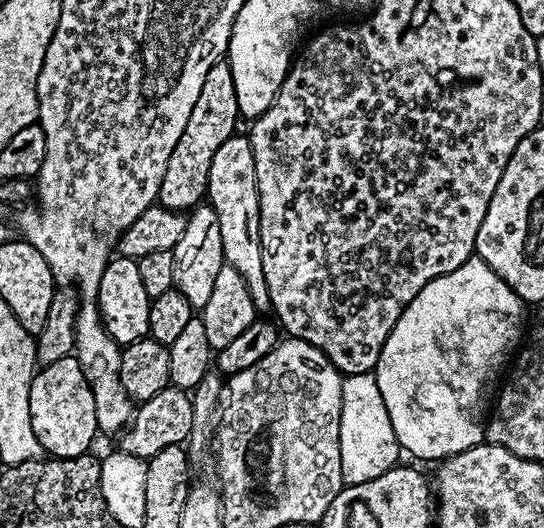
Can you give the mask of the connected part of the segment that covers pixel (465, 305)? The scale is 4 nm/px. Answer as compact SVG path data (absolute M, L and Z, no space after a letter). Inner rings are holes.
M476 255L468 257L459 267L455 267L455 271L431 279L431 283L427 283L427 287L423 287L423 291L419 291L419 295L415 295L415 299L411 299L411 303L405 307L403 315L399 315L391 335L387 335L387 343L383 343L383 351L379 355L375 370L379 391L383 395L383 404L387 407L387 415L391 415L391 427L395 427L397 442L403 446L406 454L410 453L411 456L418 457L421 461L440 463L446 457L454 457L455 454L467 451L485 441L485 420L487 410L491 405L491 398L502 380L501 372L504 369L506 372L511 358L518 352L519 346L522 344L523 334L527 329L525 309L527 309L527 305L521 300L521 296L483 258Z

